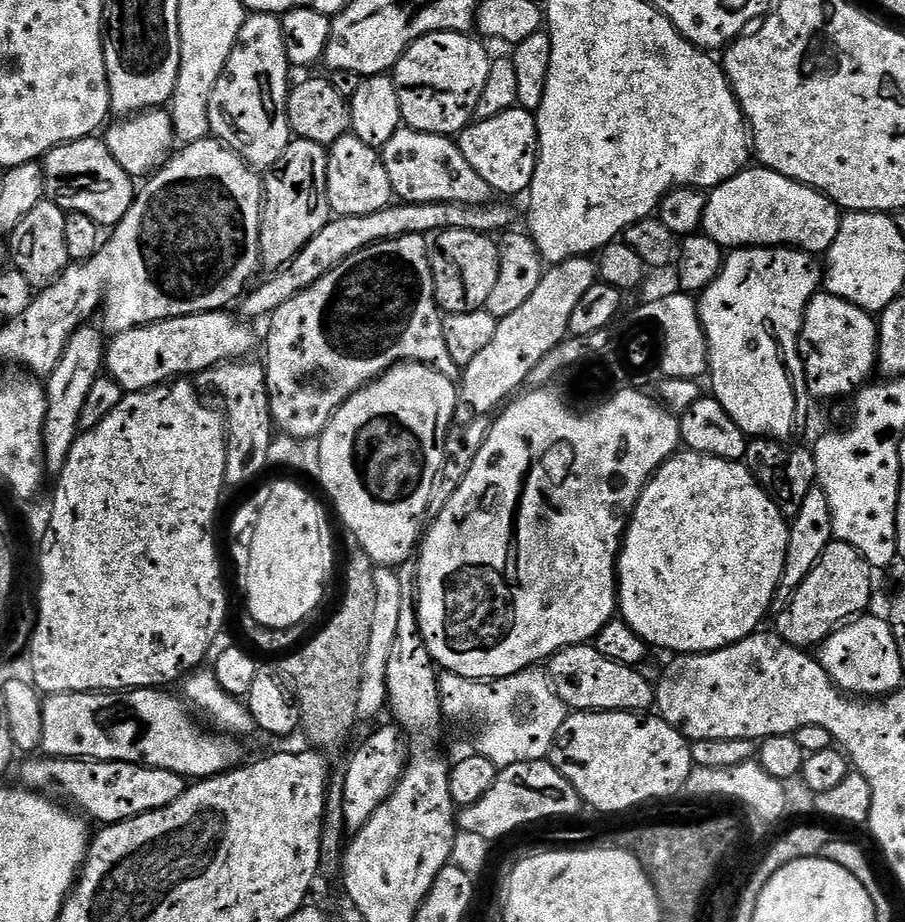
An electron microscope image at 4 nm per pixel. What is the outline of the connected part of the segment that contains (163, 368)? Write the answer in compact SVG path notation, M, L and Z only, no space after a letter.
M228 310L199 312L115 333L107 341L104 353L107 375L118 382L125 393L146 392L177 378L204 372L216 364L247 357L256 344L256 336L239 315L231 316L230 313Z

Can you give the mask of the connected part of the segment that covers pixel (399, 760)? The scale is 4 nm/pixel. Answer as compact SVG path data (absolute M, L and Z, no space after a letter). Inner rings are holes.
M389 722L385 728L372 732L356 748L356 753L348 760L348 769L342 773L344 782L344 826L348 830L358 830L370 822L374 810L390 798L392 791L404 773L404 765L410 759L410 744L405 733L395 723Z

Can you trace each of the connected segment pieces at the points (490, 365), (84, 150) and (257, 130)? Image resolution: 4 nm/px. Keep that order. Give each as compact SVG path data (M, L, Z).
M575 256L561 264L551 265L538 282L538 290L534 290L534 294L530 294L530 298L526 298L525 304L519 310L514 310L514 314L506 314L506 318L499 320L494 339L474 357L474 362L463 365L458 381L459 407L463 411L465 408L469 412L467 415L472 418L491 417L501 405L511 401L528 384L528 376L534 366L569 335L570 314L578 307L578 301L585 296L586 290L590 290L590 286L597 282L597 261L587 256Z
M89 138L87 140L72 140L68 144L60 144L56 148L52 148L48 151L47 156L43 157L42 167L44 169L44 194L47 199L54 201L57 206L64 211L65 214L70 212L77 212L78 214L86 214L86 218L90 218L95 224L100 225L101 229L111 230L120 224L125 218L126 214L130 210L132 201L136 199L136 193L138 191L133 177L126 174L126 170L122 170L122 166L118 166L118 162L114 162L114 154L110 154L110 150L104 145L103 139Z
M271 12L249 15L210 94L208 121L211 135L238 153L253 170L272 168L294 139L288 121L288 72L280 16Z

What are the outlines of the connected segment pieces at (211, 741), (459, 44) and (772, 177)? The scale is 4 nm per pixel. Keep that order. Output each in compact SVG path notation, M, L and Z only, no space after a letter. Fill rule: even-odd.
M133 688L123 692L54 692L45 695L42 706L43 755L65 760L83 758L93 762L113 760L142 764L170 770L193 781L221 776L223 772L241 767L245 759L244 748L240 745L243 743L212 730L203 732L193 709L179 695L171 696L168 692L171 691Z
M431 32L404 51L391 77L398 90L402 121L407 127L449 138L468 127L475 117L493 62L493 57L479 44L481 41L472 38L462 32Z
M749 166L734 178L719 184L707 193L706 214L702 225L703 235L708 236L725 250L738 248L798 248L801 252L827 253L838 238L842 209L828 196L822 195L797 180L786 178L763 166Z

